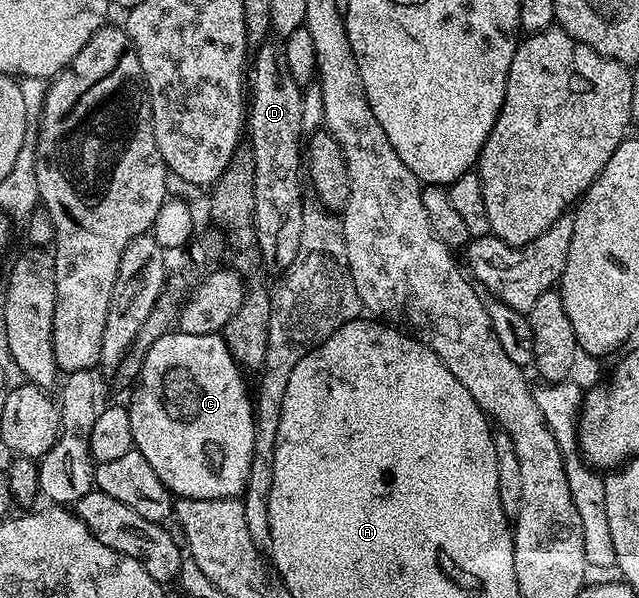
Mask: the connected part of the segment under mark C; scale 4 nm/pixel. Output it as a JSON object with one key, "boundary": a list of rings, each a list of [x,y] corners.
{"boundary":[[[181,331],[165,333],[160,339],[148,347],[148,355],[144,355],[142,370],[136,384],[133,386],[134,398],[128,401],[130,410],[130,422],[132,423],[132,435],[134,436],[134,448],[148,459],[152,471],[160,475],[164,487],[168,487],[175,498],[181,499],[228,499],[229,497],[241,498],[246,492],[248,483],[248,467],[252,467],[252,443],[254,442],[254,402],[252,393],[246,390],[244,371],[228,351],[226,341],[221,333],[209,333],[208,335],[188,335]]]}

